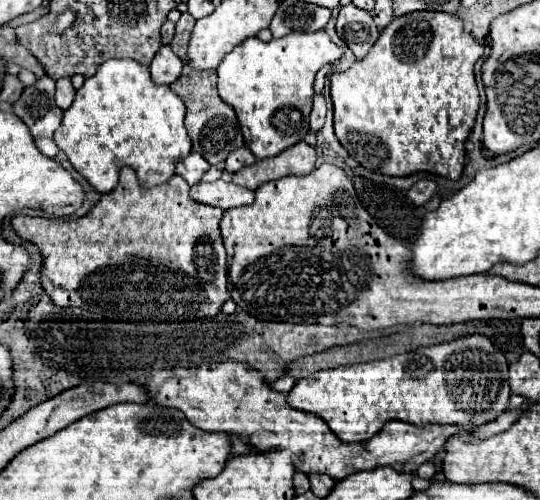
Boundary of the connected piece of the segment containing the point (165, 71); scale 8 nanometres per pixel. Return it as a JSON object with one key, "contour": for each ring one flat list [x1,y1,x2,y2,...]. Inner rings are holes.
{"contour":[[169,45,161,47,157,51,157,55,153,57,151,61,151,79,153,83,157,85,171,85,173,81,177,81,177,77,181,75,181,69,183,69,183,63,181,59,171,51]]}

